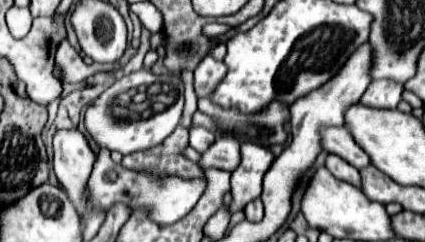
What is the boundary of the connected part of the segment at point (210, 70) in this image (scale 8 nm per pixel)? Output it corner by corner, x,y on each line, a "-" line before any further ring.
207,55
195,69
195,77
193,77
193,87
195,87
195,95
197,97
211,97
213,89
221,83
221,79
225,77
225,63
223,61
215,61
211,55

